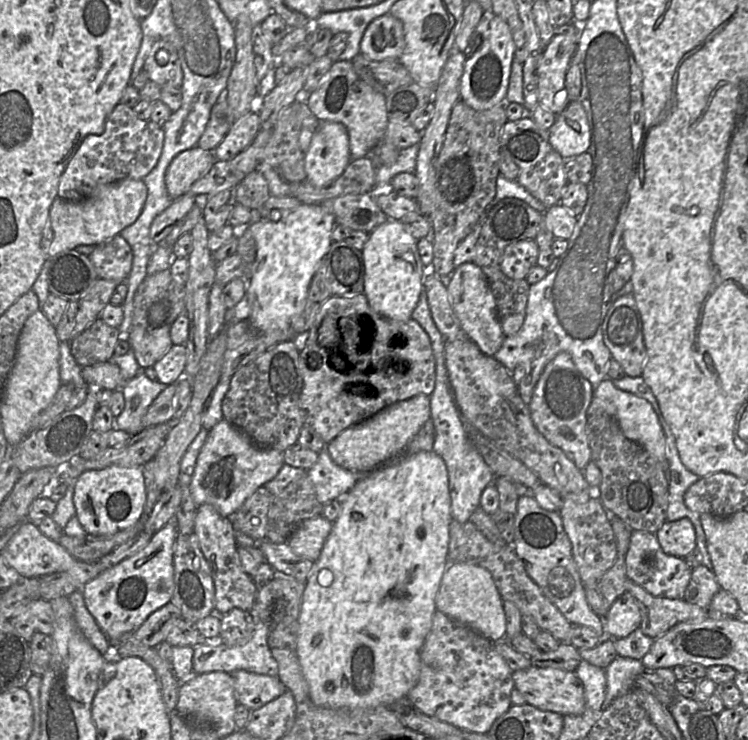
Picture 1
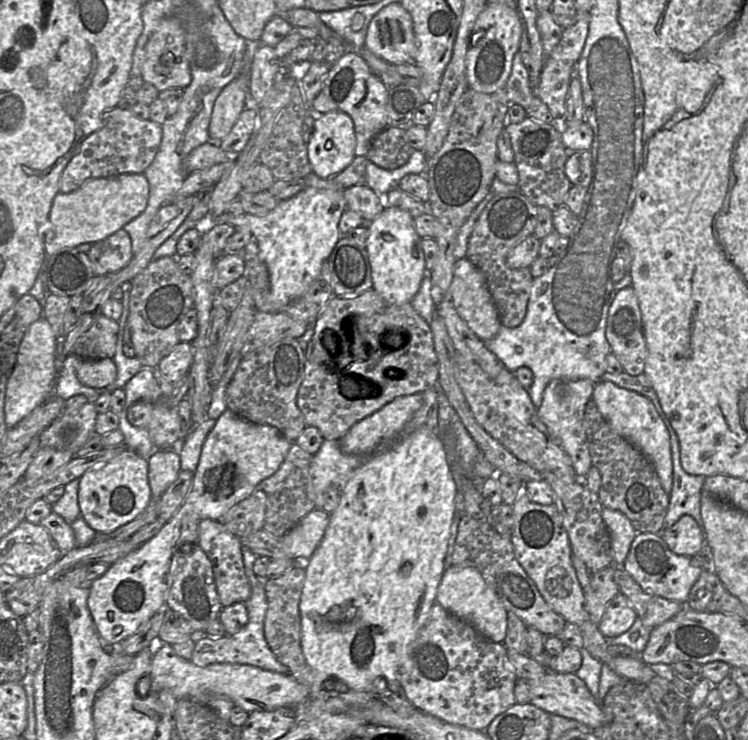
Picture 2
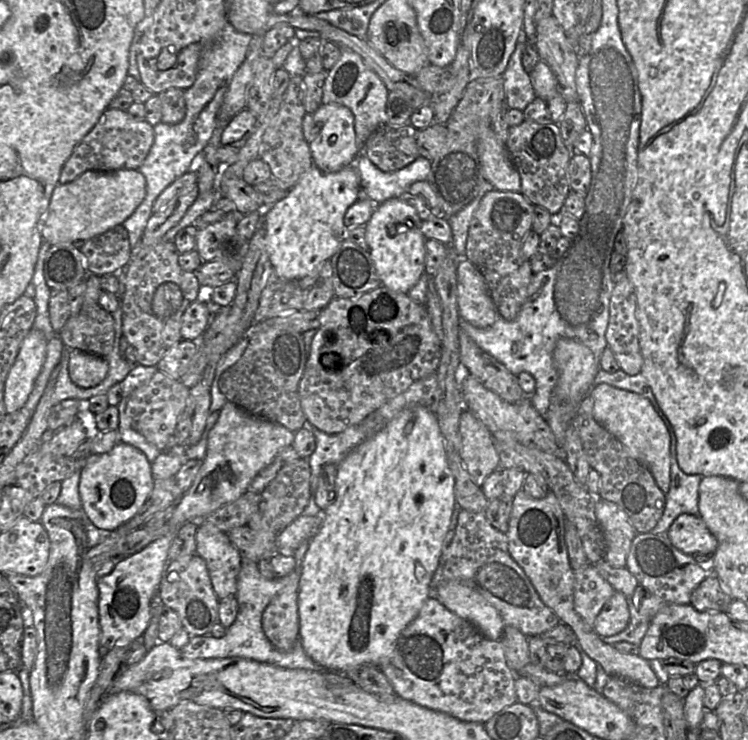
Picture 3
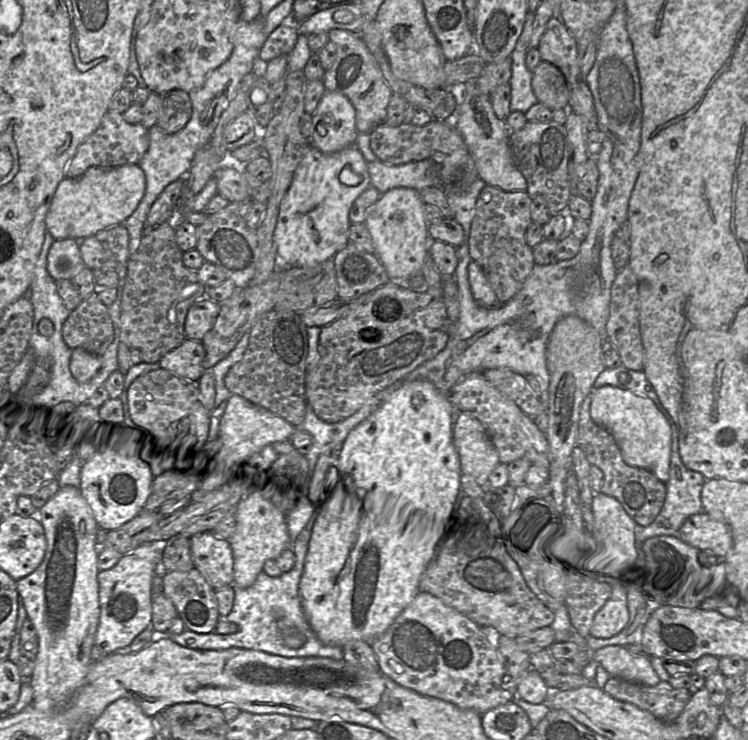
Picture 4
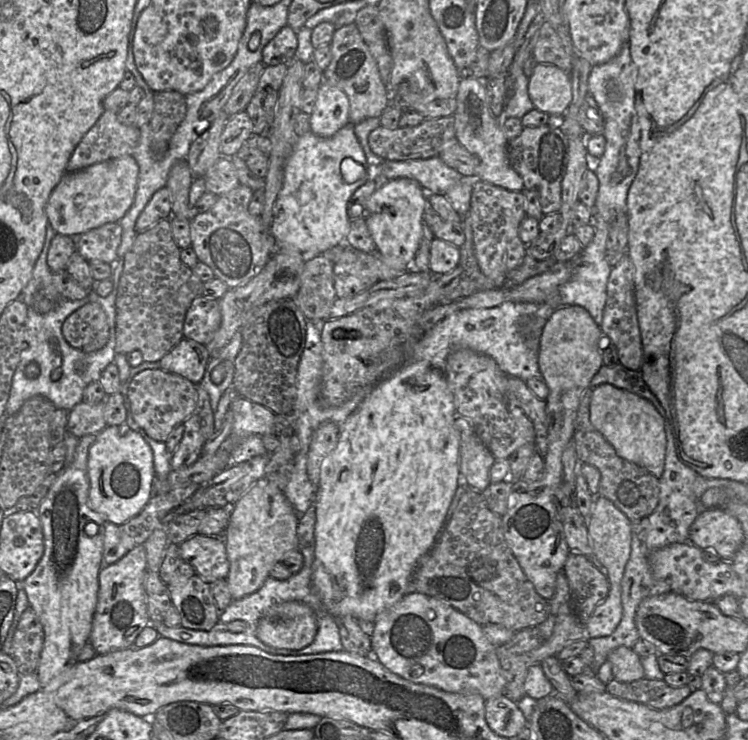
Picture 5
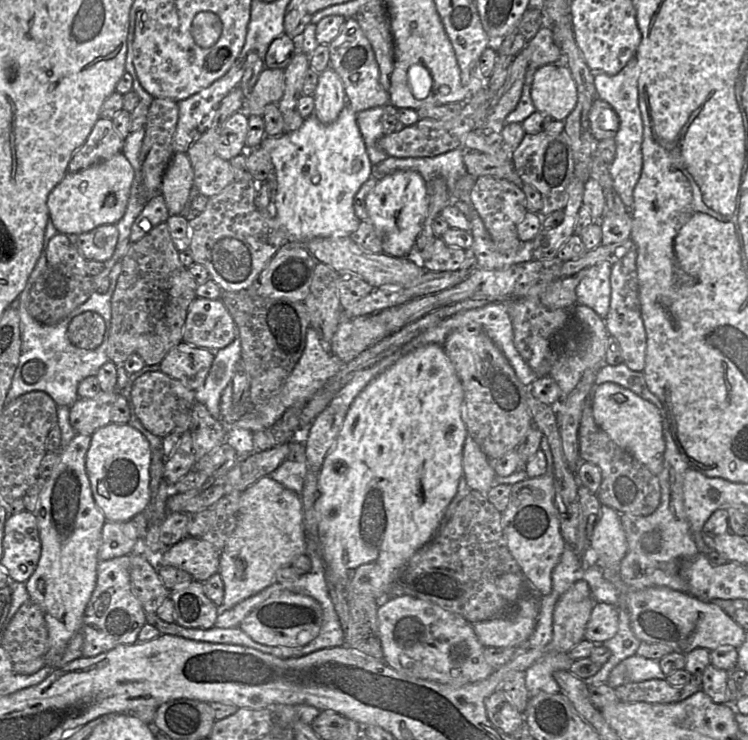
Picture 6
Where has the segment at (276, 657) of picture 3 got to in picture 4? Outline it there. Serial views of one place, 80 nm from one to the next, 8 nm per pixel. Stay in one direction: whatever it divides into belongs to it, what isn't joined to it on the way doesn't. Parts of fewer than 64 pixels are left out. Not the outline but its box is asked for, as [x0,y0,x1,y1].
[153,511,343,660]

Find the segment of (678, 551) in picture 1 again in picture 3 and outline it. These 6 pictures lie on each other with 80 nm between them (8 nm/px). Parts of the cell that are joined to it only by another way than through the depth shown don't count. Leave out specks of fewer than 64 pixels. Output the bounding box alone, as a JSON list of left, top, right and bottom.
[666,515,717,555]

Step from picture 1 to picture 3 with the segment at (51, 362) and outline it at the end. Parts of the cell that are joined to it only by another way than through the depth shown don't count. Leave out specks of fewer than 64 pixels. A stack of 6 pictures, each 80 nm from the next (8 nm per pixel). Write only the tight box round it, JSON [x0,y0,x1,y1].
[4,327,48,413]

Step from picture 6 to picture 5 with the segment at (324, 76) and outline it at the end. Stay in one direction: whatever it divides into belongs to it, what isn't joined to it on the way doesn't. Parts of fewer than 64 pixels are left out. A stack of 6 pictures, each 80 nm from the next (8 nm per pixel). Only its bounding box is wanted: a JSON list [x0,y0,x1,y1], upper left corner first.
[310,80,350,138]

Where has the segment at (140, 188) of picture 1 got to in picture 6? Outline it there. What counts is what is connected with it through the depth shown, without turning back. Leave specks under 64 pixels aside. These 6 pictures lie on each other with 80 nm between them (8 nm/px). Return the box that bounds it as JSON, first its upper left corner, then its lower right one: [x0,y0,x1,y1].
[47,152,134,235]

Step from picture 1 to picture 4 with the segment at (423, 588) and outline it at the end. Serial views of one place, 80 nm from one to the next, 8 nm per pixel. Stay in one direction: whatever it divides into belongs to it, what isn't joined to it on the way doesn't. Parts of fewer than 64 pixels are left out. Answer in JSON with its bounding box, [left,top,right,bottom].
[299,380,460,647]

